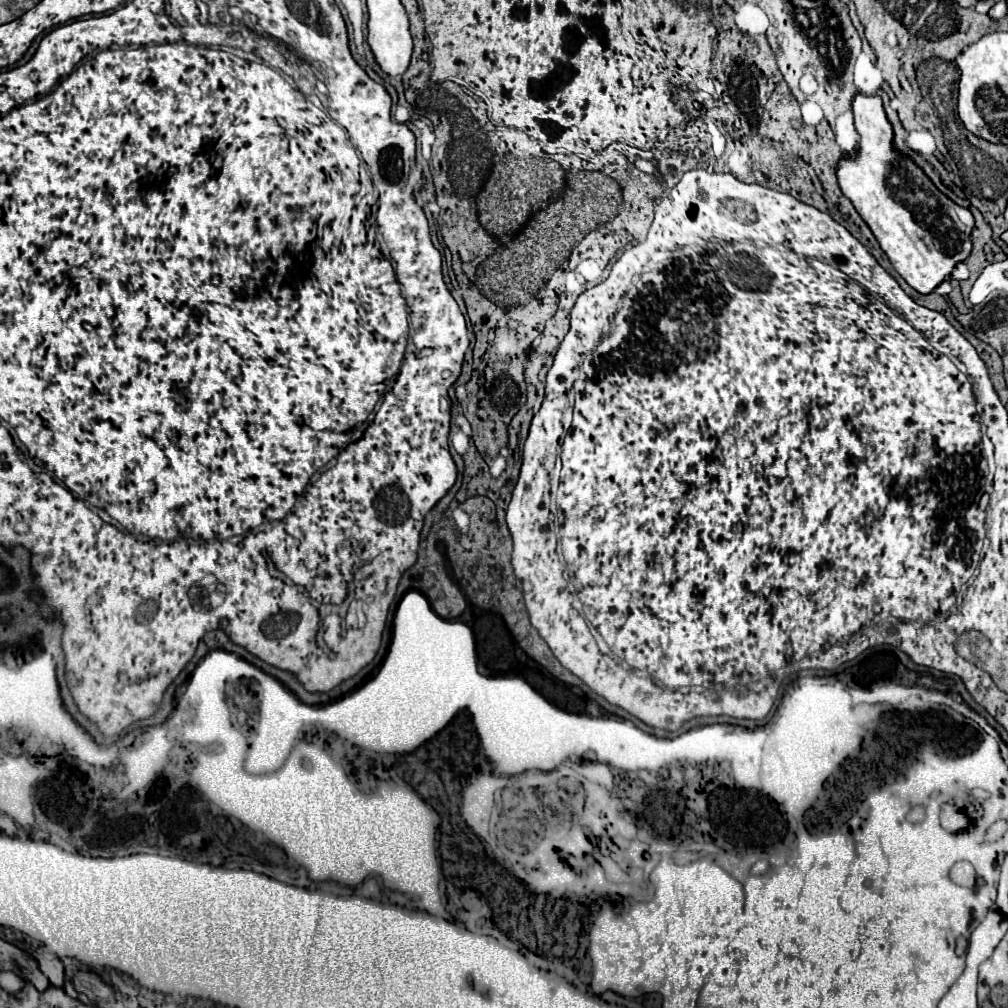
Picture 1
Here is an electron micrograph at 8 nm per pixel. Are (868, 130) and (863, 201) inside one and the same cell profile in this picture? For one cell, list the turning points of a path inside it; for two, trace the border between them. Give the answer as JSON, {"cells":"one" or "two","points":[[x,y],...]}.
{"cells":"one","points":[[866,165]]}

